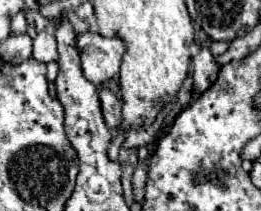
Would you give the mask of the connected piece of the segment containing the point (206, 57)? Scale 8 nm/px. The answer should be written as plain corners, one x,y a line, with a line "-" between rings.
201,48
193,56
193,90
195,92
205,92
213,80
217,80
219,64
213,62
213,54
209,48

